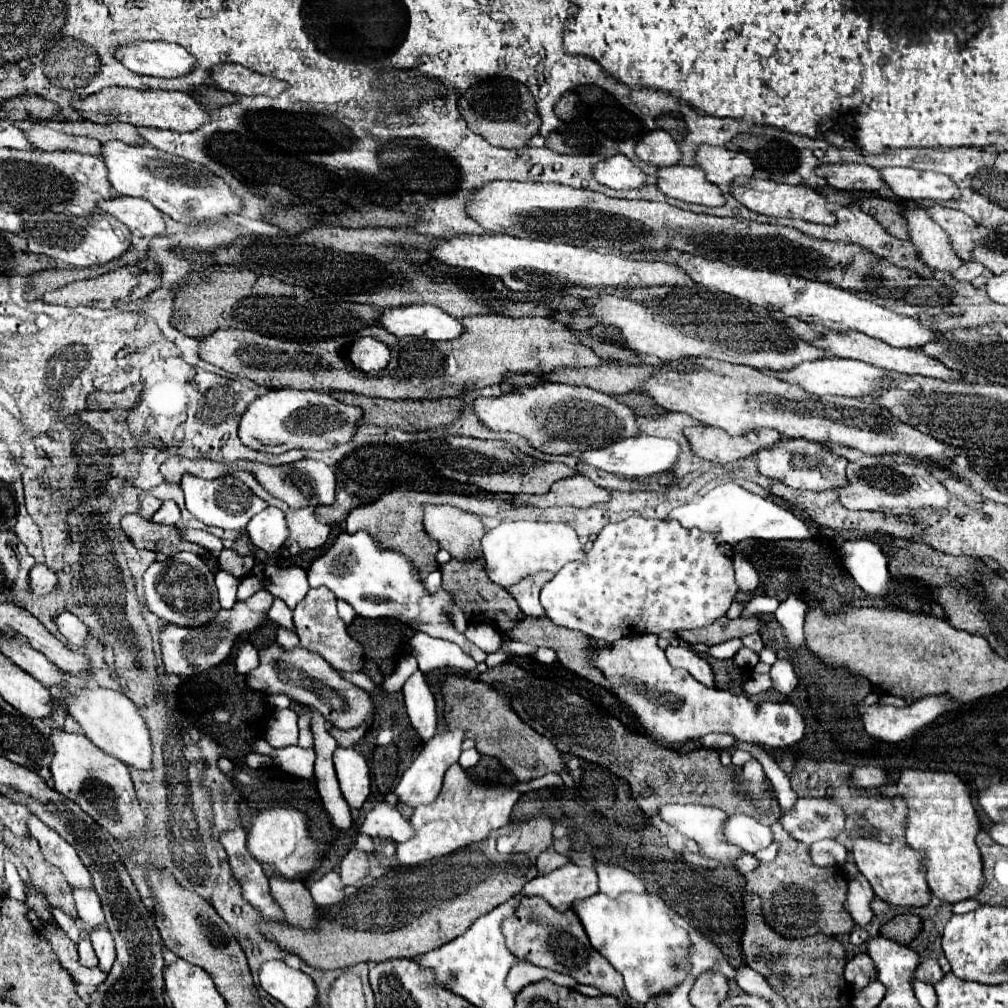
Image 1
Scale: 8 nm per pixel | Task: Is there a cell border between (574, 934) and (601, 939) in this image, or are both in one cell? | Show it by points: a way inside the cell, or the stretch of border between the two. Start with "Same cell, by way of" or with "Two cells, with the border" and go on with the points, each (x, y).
Two cells, with the border (571, 908), (580, 918), (592, 947), (602, 957), (605, 957), (609, 964), (622, 976), (626, 993), (629, 995), (629, 998), (633, 998), (636, 1004)

